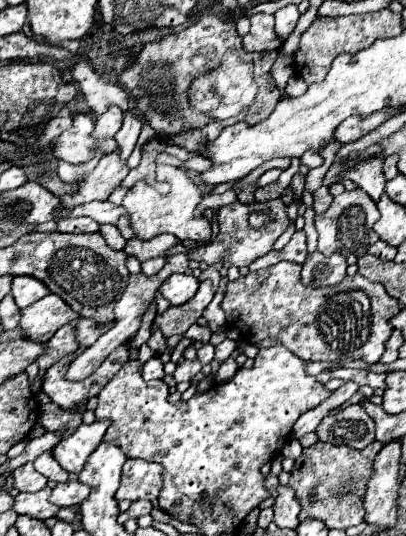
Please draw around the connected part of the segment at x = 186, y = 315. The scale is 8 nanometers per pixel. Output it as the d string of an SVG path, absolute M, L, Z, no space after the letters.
M203 281L191 301L179 307L169 307L165 313L157 313L151 331L161 331L165 339L185 333L201 317L203 309L211 303L211 299L213 299L211 281Z

